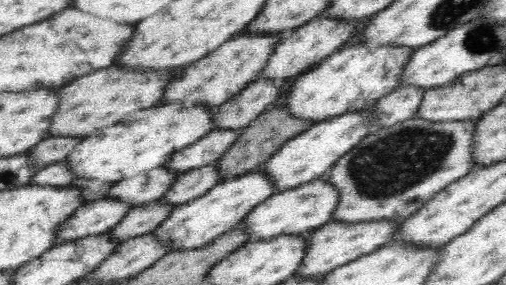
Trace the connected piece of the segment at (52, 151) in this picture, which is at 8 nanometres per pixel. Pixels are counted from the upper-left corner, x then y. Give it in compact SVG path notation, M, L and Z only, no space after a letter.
M71 137L43 139L37 146L28 150L26 153L27 161L31 163L33 170L47 168L52 164L63 161L72 148L75 148L75 144L77 144L77 139Z

